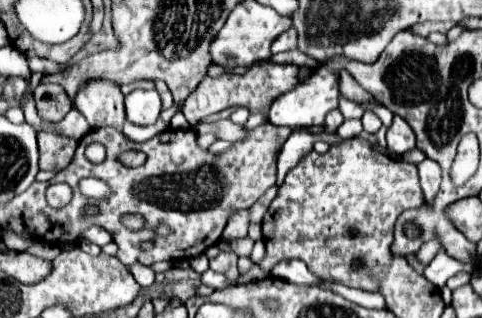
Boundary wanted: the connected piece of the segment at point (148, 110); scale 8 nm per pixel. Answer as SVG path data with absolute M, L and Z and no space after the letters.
M135 89L125 97L125 117L135 125L153 125L161 111L161 99L155 89Z

